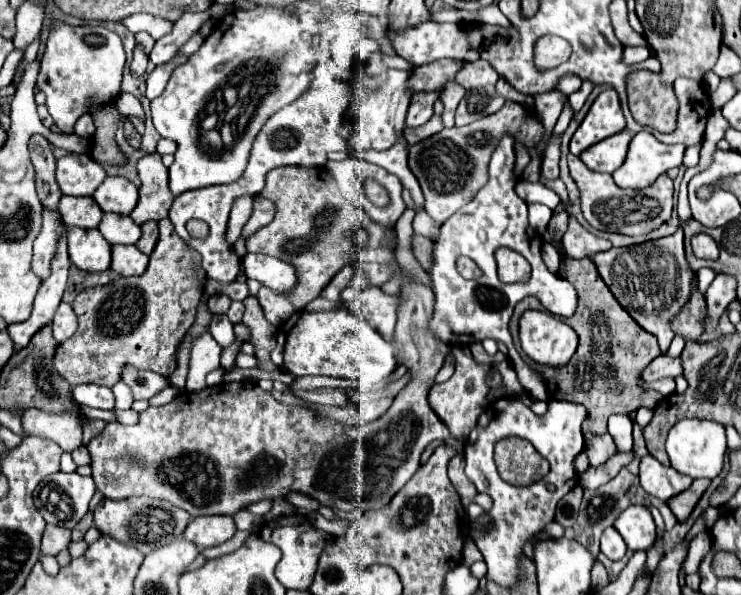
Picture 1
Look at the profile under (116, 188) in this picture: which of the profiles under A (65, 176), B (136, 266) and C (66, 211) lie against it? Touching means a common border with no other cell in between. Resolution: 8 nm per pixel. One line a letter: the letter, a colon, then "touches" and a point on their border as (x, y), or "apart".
A: touches (99, 185)
B: apart
C: touches (97, 204)

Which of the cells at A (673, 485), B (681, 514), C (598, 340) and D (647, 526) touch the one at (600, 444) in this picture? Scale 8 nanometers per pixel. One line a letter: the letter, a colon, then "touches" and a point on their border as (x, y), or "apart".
A: apart
B: apart
C: touches (597, 435)
D: apart

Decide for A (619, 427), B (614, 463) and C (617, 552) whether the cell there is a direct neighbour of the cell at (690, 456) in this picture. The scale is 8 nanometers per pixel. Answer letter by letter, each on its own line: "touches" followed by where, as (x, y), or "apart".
A: apart
B: apart
C: apart

